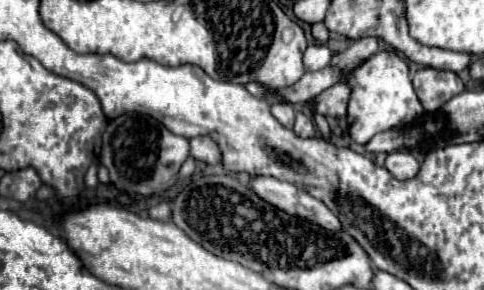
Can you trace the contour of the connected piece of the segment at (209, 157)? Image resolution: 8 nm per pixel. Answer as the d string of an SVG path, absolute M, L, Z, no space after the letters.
M193 137L191 143L191 155L207 165L217 165L221 161L221 149L211 137Z

